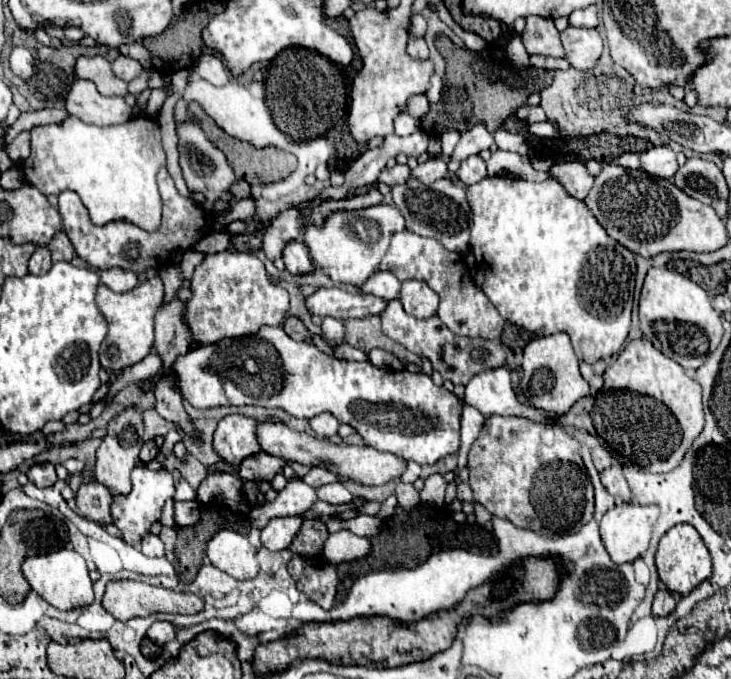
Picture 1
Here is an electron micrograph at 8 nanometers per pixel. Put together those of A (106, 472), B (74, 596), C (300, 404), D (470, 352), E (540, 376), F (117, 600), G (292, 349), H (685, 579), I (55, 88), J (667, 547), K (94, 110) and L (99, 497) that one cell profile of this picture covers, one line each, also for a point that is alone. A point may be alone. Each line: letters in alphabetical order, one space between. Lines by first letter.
A
B
C G
D
E
F
H J
I
K
L

